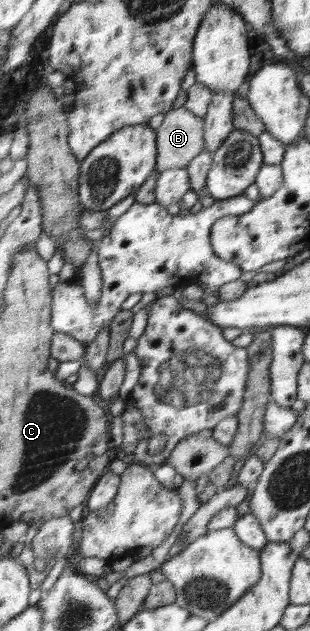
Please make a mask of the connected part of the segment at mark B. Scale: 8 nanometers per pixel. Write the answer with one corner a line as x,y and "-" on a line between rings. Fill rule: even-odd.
184,106
167,112
156,130
159,172
186,167
203,151
203,118

